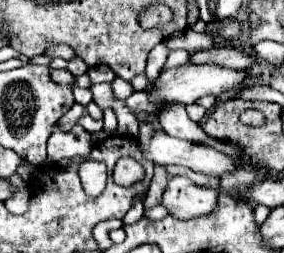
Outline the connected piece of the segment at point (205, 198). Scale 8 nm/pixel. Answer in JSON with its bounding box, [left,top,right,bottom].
[162,177,218,219]

